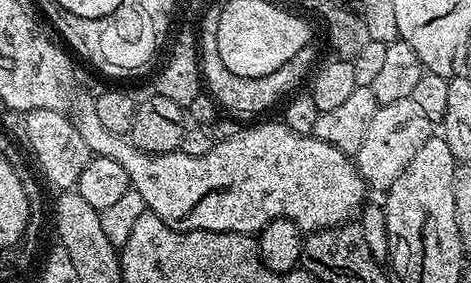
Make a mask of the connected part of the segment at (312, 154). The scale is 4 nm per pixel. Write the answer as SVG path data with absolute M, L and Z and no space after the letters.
M76 94L73 99L73 106L70 108L70 119L75 123L77 133L81 133L85 145L89 145L92 156L100 155L101 157L109 157L113 161L117 161L117 165L121 165L125 169L125 173L129 173L129 181L131 182L131 190L141 193L144 208L152 211L157 217L161 217L161 221L165 225L169 225L175 231L235 231L238 235L254 236L263 230L265 224L274 219L291 219L298 226L300 231L310 233L319 231L323 227L340 226L352 217L358 216L364 202L365 184L362 177L352 160L344 155L333 145L329 145L325 141L315 138L314 134L298 135L290 131L282 121L275 123L263 123L260 127L247 127L240 135L231 135L224 143L216 142L209 149L209 153L205 153L201 157L189 157L184 151L170 151L164 155L150 155L141 149L137 149L131 144L130 138L118 135L117 133L109 133L105 129L105 125L101 125L101 120L97 117L97 105L95 104L95 95Z

